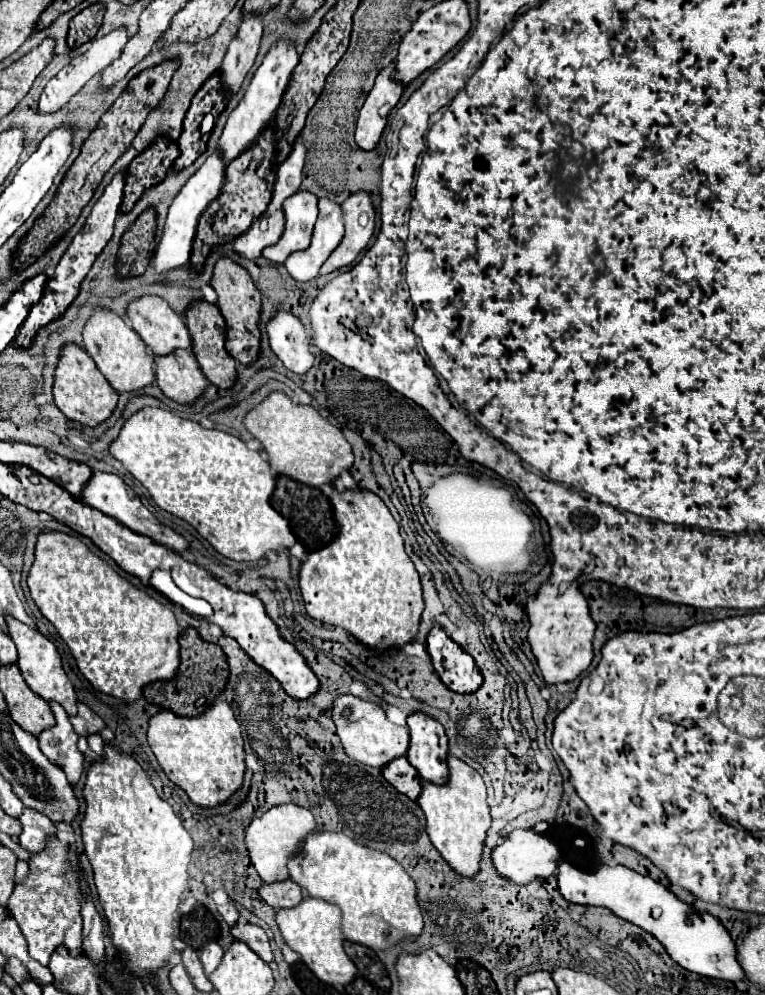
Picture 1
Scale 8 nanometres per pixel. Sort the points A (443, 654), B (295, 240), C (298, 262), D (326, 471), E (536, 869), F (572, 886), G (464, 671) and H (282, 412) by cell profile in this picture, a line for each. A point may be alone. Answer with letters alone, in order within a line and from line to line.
A G
B
C
D H
E
F

